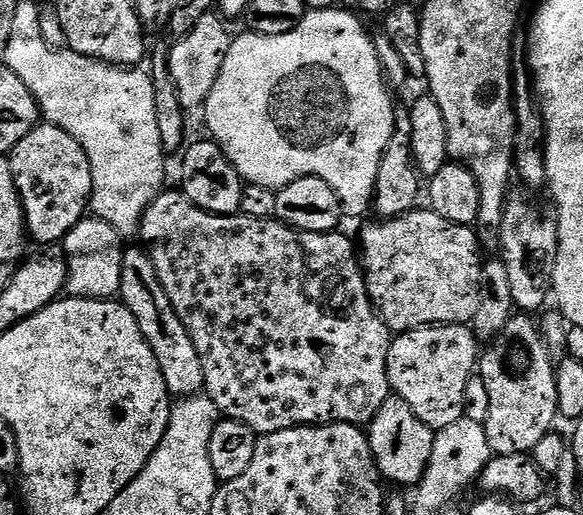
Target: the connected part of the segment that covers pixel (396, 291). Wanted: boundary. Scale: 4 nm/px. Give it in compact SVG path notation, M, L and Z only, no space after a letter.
M414 209L406 215L369 223L361 231L359 262L365 274L369 299L390 332L404 333L420 327L469 325L479 304L479 277L483 248L472 226L453 224L430 209Z

